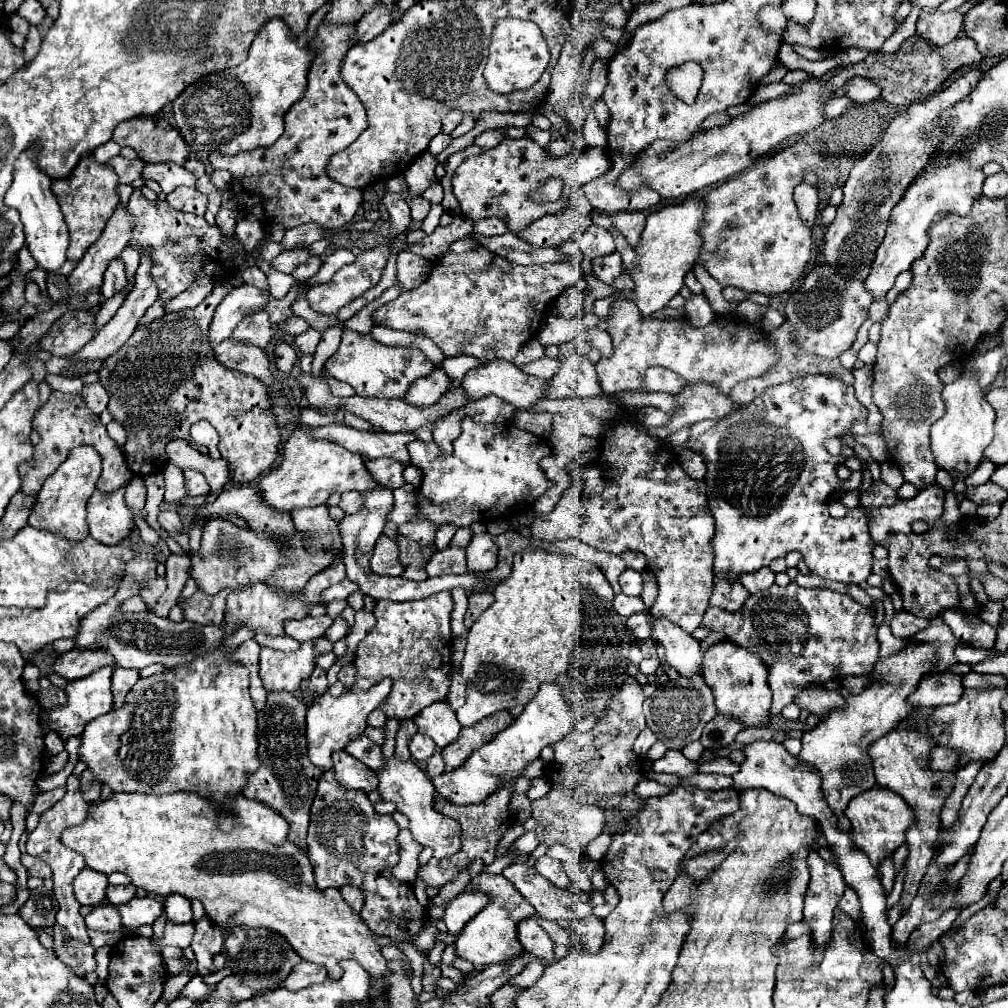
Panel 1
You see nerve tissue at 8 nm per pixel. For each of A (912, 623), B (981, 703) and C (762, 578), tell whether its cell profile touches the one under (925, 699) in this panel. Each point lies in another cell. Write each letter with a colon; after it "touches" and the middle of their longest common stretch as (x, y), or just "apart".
A: apart
B: touches (950, 703)
C: apart

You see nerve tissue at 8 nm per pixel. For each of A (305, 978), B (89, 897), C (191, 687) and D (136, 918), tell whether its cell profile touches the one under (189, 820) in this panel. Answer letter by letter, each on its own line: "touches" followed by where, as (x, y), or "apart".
A: touches (317, 963)
B: touches (96, 870)
C: touches (172, 792)
D: touches (156, 896)

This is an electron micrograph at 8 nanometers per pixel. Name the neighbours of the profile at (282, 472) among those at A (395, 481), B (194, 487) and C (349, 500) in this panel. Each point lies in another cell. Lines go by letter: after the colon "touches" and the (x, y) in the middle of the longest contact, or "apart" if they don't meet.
A: touches (371, 474)
B: apart
C: touches (352, 490)

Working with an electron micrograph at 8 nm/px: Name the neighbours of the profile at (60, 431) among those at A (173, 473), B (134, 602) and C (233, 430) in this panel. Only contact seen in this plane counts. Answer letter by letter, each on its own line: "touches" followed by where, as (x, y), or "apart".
A: apart
B: apart
C: touches (127, 464)

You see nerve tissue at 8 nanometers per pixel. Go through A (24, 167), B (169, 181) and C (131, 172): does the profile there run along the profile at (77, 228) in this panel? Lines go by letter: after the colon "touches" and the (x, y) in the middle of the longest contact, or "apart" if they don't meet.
A: touches (62, 216)
B: apart
C: touches (114, 172)

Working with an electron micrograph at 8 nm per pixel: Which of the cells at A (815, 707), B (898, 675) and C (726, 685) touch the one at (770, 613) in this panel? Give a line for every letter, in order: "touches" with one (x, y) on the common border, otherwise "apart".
A: touches (806, 687)
B: touches (872, 667)
C: touches (763, 661)

